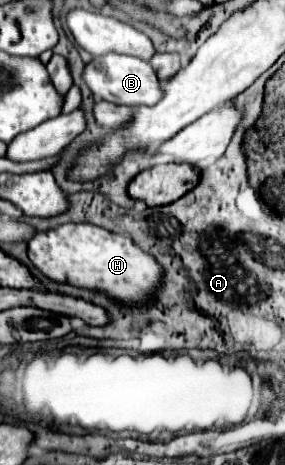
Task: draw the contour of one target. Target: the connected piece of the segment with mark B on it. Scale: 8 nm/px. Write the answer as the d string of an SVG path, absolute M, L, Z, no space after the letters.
M115 52L95 56L91 64L85 64L81 78L89 86L95 98L115 102L115 104L127 104L131 108L141 104L153 106L155 102L159 102L159 96L163 96L159 90L159 80L149 62L143 62L133 56L121 56Z

